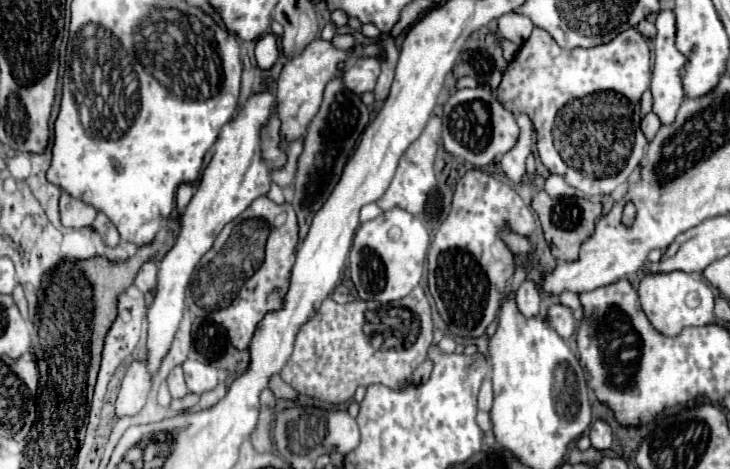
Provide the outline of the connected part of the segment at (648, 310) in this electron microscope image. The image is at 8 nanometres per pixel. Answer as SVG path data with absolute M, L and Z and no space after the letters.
M680 270L668 274L646 274L638 286L638 294L646 318L664 336L678 336L684 328L714 322L714 290L696 274Z

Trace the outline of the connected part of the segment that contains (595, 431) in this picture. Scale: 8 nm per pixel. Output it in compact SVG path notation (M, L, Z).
M596 420L594 424L592 424L592 428L590 428L590 442L592 442L592 448L596 448L596 450L608 450L610 448L610 444L612 444L612 430L610 430L610 426L606 424L606 422L602 422L602 420Z

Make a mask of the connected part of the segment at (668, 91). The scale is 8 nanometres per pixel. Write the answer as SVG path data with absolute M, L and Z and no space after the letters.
M660 10L658 18L656 18L656 40L654 40L654 50L656 50L656 62L654 62L654 72L652 72L652 84L650 84L650 92L652 92L652 112L660 118L660 124L672 124L676 120L678 108L684 100L684 90L682 90L682 78L680 78L680 68L684 66L686 58L676 50L674 46L674 36L676 36L676 20L674 20L674 12L672 10Z

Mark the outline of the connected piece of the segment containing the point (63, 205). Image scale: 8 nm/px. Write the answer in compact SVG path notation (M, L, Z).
M62 192L62 196L60 196L60 222L62 222L62 226L82 228L82 226L90 226L94 222L94 218L96 218L96 210L92 206Z

